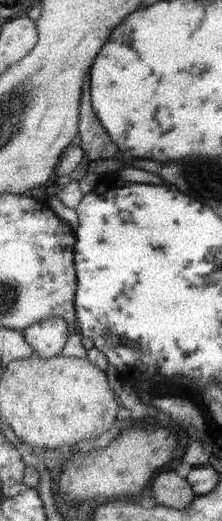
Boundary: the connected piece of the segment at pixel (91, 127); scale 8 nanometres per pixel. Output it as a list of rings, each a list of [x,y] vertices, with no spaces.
[[[84,96],[84,100],[80,100],[80,136],[78,137],[78,144],[89,162],[112,158],[118,152],[118,148],[110,142],[102,124],[94,116],[90,104],[90,98],[86,98],[86,96]]]

